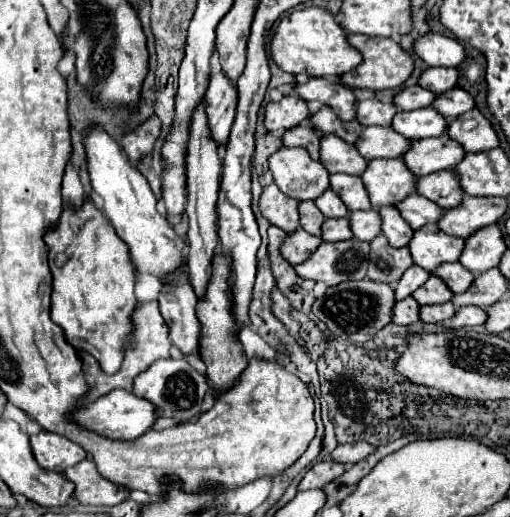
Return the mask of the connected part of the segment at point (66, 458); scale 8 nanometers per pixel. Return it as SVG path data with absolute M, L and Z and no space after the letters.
M47 431L31 435L31 449L43 469L57 473L63 473L67 467L73 467L87 457L85 449L75 441Z

